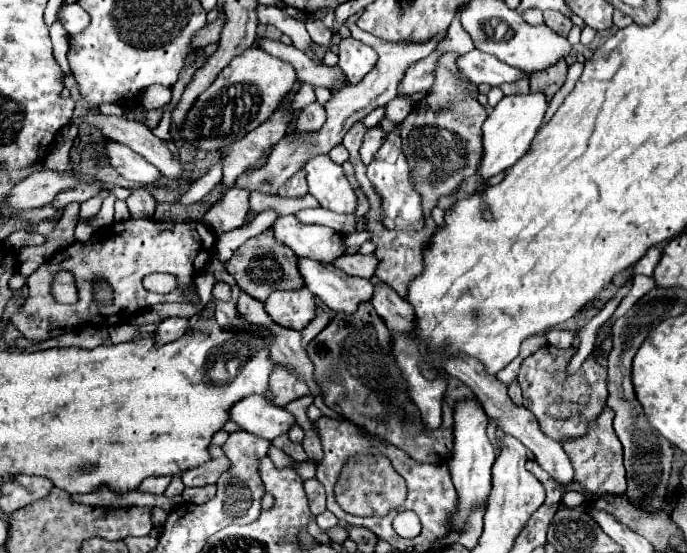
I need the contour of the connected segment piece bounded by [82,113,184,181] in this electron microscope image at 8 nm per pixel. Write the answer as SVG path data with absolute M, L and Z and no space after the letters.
M88 113L82 119L96 125L104 137L128 145L132 151L136 151L146 161L150 161L154 167L158 167L158 171L166 179L170 179L170 181L184 179L184 175L182 175L184 167L178 159L174 159L166 141L158 139L148 127L140 125L138 121L130 121L130 119L122 119L122 117L106 117L102 113Z

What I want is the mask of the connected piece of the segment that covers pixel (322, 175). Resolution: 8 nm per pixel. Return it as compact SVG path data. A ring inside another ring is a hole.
M328 155L312 157L304 169L310 193L318 199L320 207L342 215L352 215L356 211L356 193L344 177L342 167L332 163Z

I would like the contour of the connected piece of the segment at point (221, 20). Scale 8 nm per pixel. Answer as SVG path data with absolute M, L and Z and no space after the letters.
M222 15L222 17L218 17L216 21L208 23L208 25L200 31L200 35L194 37L194 43L192 43L192 45L196 45L196 47L206 47L206 45L210 45L210 43L218 43L218 37L220 37L220 33L222 33L224 23L226 23L226 15Z

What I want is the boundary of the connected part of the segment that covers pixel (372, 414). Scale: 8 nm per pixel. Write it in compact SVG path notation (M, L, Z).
M370 303L360 305L356 315L342 315L338 313L330 325L308 345L308 357L312 357L314 363L314 377L316 383L322 389L322 397L324 403L336 413L340 413L342 417L350 419L352 423L364 427L368 433L400 447L402 451L406 451L414 461L418 463L446 463L452 455L452 407L456 401L472 397L474 393L468 391L468 387L462 381L456 381L456 377L446 377L448 379L448 389L444 393L442 399L442 425L438 429L426 429L420 421L420 411L416 409L416 405L412 403L412 399L408 397L408 389L406 389L406 381L402 377L402 371L398 367L398 361L394 359L392 353L392 333L388 331L388 327L384 325L384 321L378 317L378 313L374 313Z

